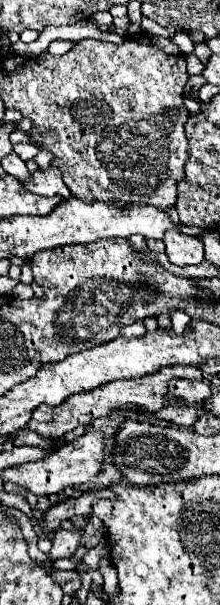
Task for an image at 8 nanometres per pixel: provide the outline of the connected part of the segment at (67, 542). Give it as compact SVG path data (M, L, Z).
M72 528L72 530L58 530L54 540L52 540L52 550L50 550L50 560L56 558L68 558L74 554L74 550L80 546L80 538L84 536L82 528Z

